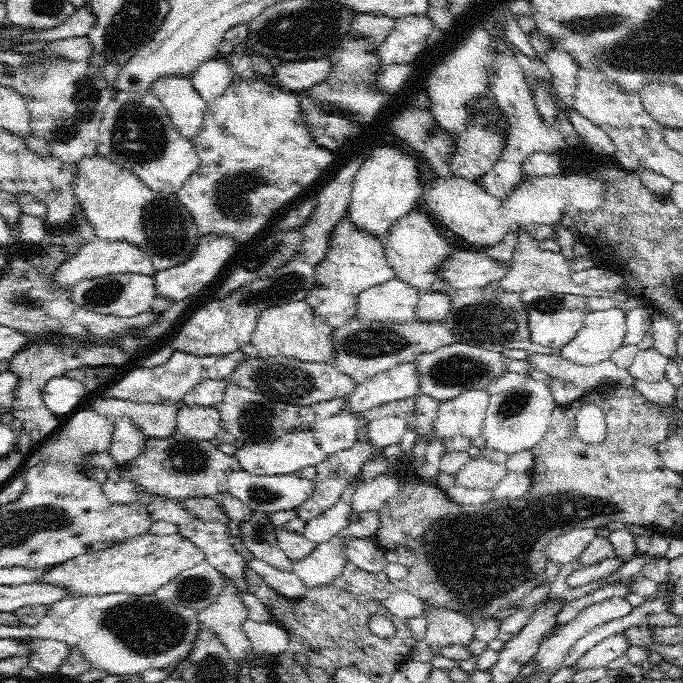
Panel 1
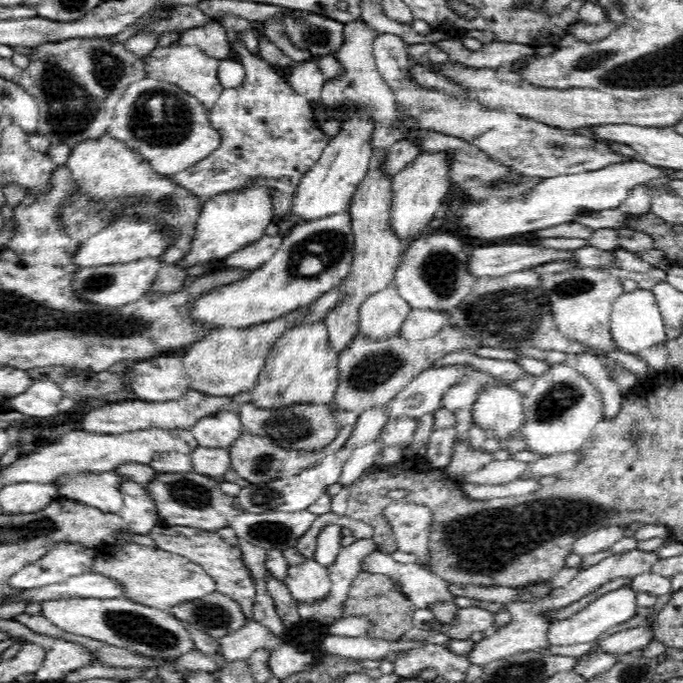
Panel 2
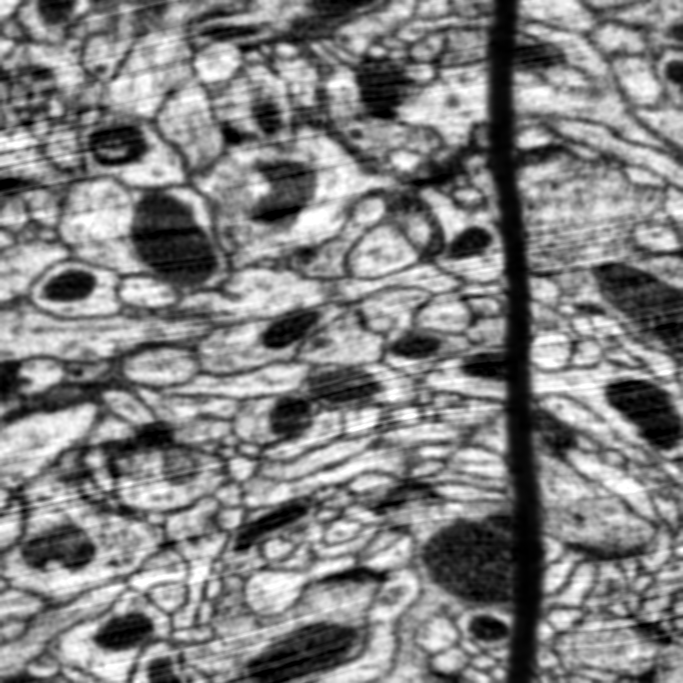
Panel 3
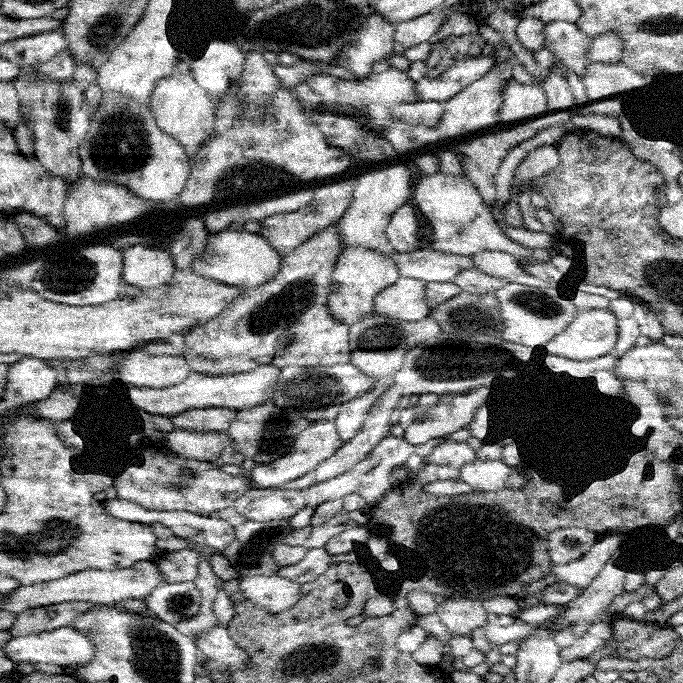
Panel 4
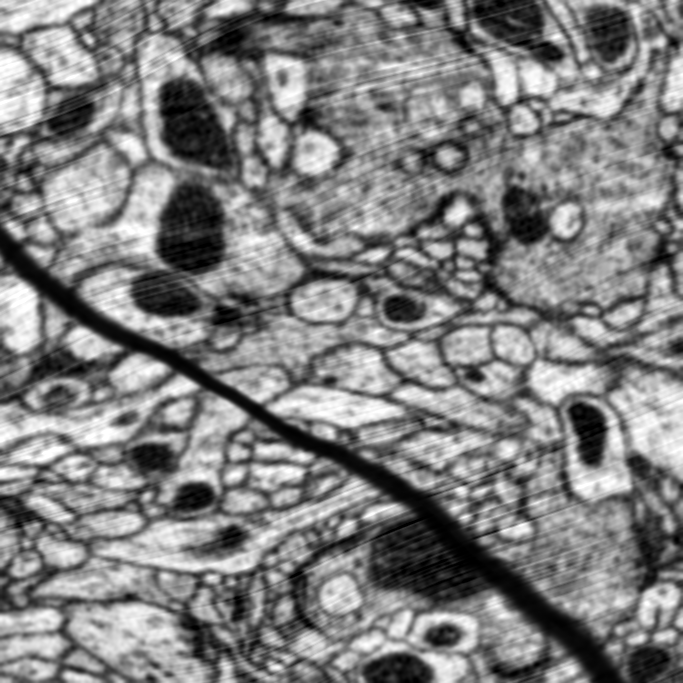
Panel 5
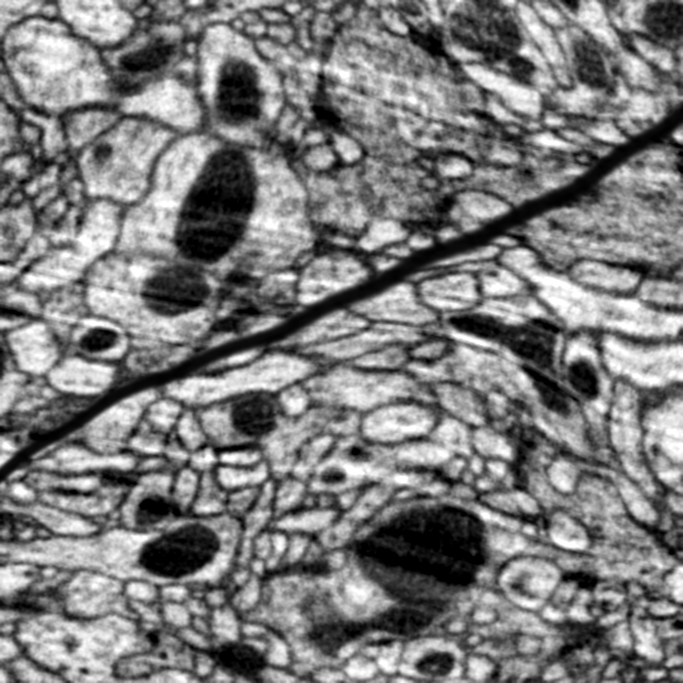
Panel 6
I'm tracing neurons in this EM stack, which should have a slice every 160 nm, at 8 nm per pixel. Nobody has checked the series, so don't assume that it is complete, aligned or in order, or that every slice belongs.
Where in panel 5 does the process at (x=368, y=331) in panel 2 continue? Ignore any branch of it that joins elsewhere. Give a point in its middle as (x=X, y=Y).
(x=468, y=346)

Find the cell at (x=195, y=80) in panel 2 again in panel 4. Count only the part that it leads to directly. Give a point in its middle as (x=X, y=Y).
(x=186, y=110)

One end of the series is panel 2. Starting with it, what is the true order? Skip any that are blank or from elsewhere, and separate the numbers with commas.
2, 1, 4, 3, 6, 5

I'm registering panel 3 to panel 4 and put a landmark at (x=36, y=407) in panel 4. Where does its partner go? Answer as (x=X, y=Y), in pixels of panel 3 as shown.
(x=46, y=408)

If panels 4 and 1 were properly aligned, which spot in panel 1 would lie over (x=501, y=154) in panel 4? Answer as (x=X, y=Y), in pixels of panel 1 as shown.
(x=489, y=152)

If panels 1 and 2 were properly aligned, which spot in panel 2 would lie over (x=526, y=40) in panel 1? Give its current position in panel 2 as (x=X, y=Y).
(x=555, y=73)

